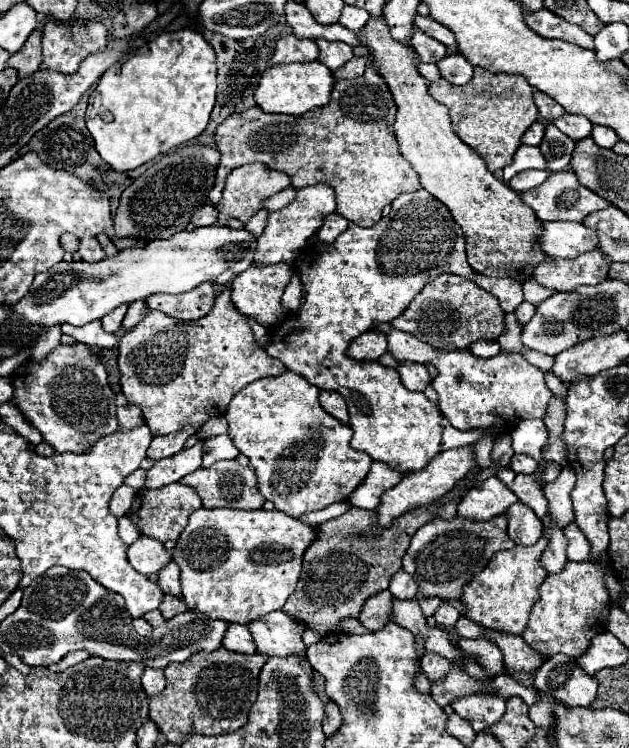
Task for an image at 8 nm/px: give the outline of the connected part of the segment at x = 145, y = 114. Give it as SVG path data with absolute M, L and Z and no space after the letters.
M180 28L176 32L164 32L158 38L130 52L122 62L110 66L96 90L90 94L86 110L86 126L96 142L100 156L118 172L134 170L140 164L200 136L208 124L216 98L216 52L202 32L192 28Z

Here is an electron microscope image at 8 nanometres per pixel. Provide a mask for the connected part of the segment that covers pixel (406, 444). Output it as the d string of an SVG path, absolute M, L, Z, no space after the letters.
M424 188L410 194L400 194L392 202L390 214L384 216L380 222L376 222L376 226L362 228L350 222L348 230L340 234L336 242L332 242L330 246L320 246L320 252L312 252L316 256L312 256L308 266L300 270L300 280L306 290L304 302L294 316L290 316L286 322L274 328L272 342L266 346L268 356L280 360L288 370L300 374L316 388L338 392L348 404L350 428L354 430L352 442L350 442L352 448L366 452L372 460L384 462L402 474L422 470L436 454L440 454L440 440L442 440L440 410L424 394L406 390L396 370L384 368L378 362L374 364L354 362L344 352L352 338L360 336L362 332L378 324L392 322L396 316L400 316L408 308L412 298L434 276L440 276L442 272L470 278L480 288L494 294L500 300L500 306L504 312L514 312L524 302L522 284L512 278L488 278L474 272L470 264L466 262L464 244L466 242L464 242L462 228L454 222L450 210L440 200L436 200Z

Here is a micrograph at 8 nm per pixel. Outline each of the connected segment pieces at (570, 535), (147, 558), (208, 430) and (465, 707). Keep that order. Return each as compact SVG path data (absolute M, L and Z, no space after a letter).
M574 522L564 528L564 536L568 538L568 560L584 562L590 558L590 546Z
M140 536L132 546L128 546L128 560L140 574L150 576L162 570L172 560L172 554L164 550L162 542Z
M222 416L222 418L214 418L214 422L206 422L206 426L202 426L202 428L198 430L198 436L204 438L206 434L222 434L222 432L226 432L226 430L228 430L228 422L226 422L226 418Z
M474 694L464 696L452 702L452 710L470 722L476 732L484 732L492 724L496 724L504 714L504 700L498 696Z

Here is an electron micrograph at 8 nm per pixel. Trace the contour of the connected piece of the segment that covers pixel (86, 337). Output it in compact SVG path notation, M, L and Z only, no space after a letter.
M90 322L80 328L74 328L70 324L62 324L60 328L64 334L70 334L74 340L86 342L88 346L94 346L94 348L114 348L118 342L118 338L114 334L104 332L102 322Z

